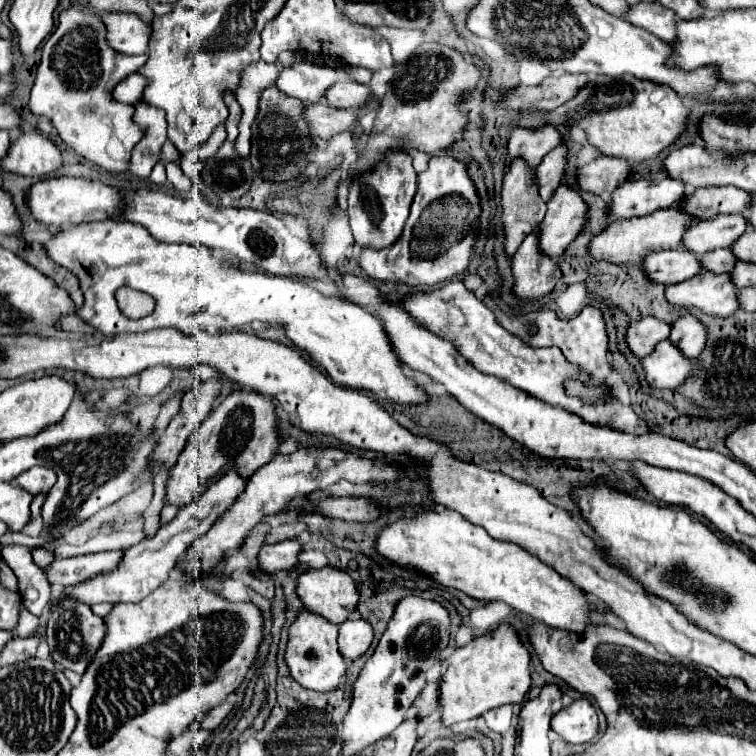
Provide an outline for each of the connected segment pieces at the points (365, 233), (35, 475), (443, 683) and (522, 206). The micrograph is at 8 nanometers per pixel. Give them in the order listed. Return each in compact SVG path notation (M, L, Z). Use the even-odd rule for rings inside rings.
M390 150L376 170L352 178L348 190L348 216L356 244L372 248L392 246L402 234L414 194L416 170L412 168L412 156L404 150Z
M44 466L30 468L16 478L16 484L20 488L24 488L26 492L30 492L32 496L48 494L48 490L54 486L54 482L56 482L56 472L50 468L44 468Z
M500 624L496 630L472 638L466 646L456 648L446 660L442 660L440 672L440 686L438 686L438 704L442 708L442 724L452 726L462 720L472 720L482 716L484 712L498 708L502 704L520 704L524 694L530 688L530 654L520 642L520 636L514 632L512 626Z
M514 158L512 168L504 176L502 182L502 200L500 200L500 222L504 224L504 254L506 258L512 258L522 240L534 232L534 228L542 222L546 214L546 202L538 194L538 186L534 180L534 166L528 166L522 158Z

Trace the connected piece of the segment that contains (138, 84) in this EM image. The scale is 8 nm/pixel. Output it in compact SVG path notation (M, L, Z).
M130 74L126 80L122 80L116 88L114 88L114 96L120 102L126 104L136 104L138 100L142 100L144 88L148 86L148 78L142 74Z

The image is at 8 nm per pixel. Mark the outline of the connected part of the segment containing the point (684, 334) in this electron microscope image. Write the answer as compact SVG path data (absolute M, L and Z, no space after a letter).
M684 316L672 324L668 340L682 350L684 358L696 358L706 344L706 330L694 316Z

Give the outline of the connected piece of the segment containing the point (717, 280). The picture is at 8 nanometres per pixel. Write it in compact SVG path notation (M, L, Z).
M700 270L696 278L668 286L664 290L664 298L672 306L698 308L704 314L722 318L730 316L738 308L734 284L730 282L728 274L712 274L708 270Z

